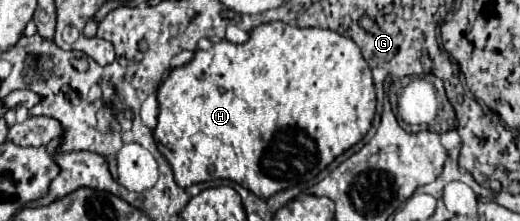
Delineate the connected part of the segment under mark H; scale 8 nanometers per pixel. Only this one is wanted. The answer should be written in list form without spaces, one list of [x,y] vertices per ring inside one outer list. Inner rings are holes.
[[[274,21],[274,23],[262,23],[254,27],[250,33],[250,41],[244,45],[234,45],[222,39],[214,43],[212,49],[208,51],[198,49],[194,59],[188,65],[172,69],[170,75],[162,81],[162,85],[158,87],[158,103],[160,103],[160,115],[158,115],[158,125],[154,129],[154,139],[162,145],[164,157],[170,163],[174,171],[174,179],[180,187],[190,187],[194,183],[212,181],[212,179],[230,179],[242,185],[244,189],[252,191],[256,197],[268,199],[282,189],[296,187],[300,181],[302,183],[312,181],[338,155],[342,155],[346,149],[356,145],[368,133],[372,125],[372,117],[376,111],[376,93],[374,93],[374,83],[372,83],[372,71],[368,63],[364,61],[360,47],[352,39],[342,37],[330,29],[300,29],[282,21]]]

